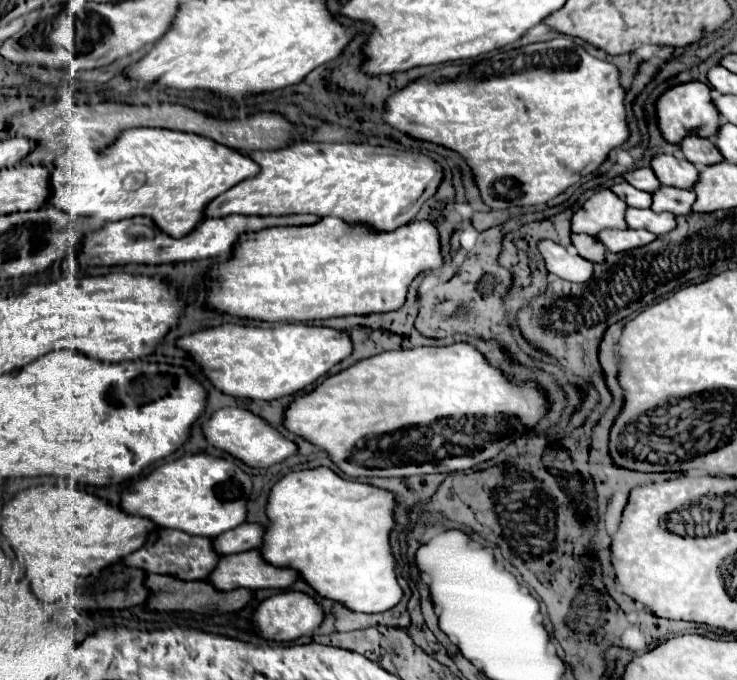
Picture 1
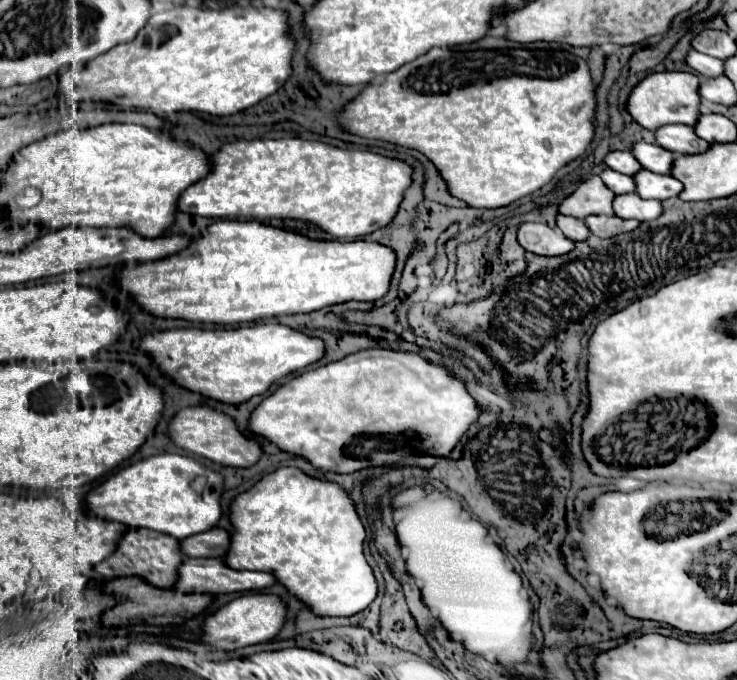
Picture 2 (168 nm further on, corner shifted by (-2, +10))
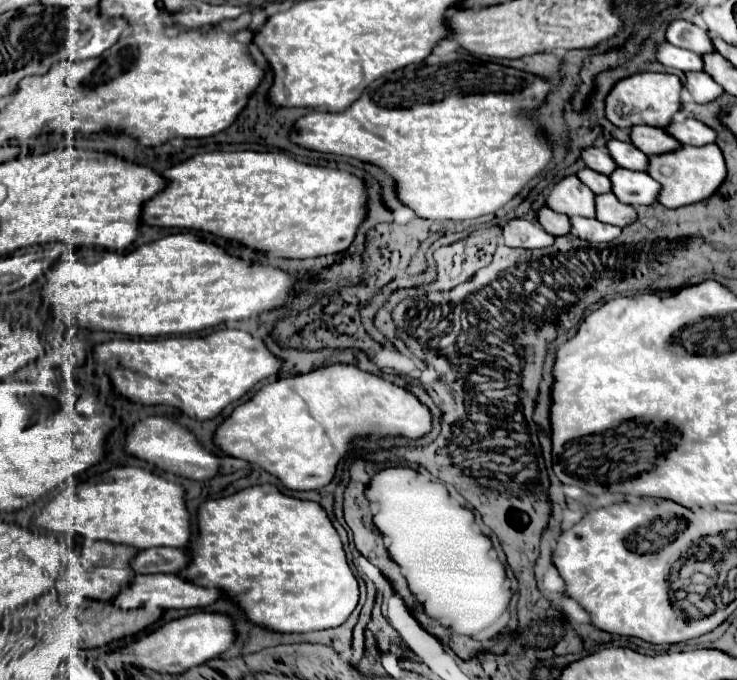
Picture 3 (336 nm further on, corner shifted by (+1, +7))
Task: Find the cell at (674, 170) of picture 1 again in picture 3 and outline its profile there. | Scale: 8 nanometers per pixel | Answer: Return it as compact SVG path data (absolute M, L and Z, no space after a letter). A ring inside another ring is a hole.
M609 141L607 149L609 149L611 157L617 159L619 167L633 169L633 171L647 171L647 167L649 167L649 157L641 149L637 149L633 143Z

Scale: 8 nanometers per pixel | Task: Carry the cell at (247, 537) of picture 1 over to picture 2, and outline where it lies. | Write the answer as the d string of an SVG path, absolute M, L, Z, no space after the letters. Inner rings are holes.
M212 528L202 534L194 534L180 542L184 558L220 558L230 546L230 534L220 528Z

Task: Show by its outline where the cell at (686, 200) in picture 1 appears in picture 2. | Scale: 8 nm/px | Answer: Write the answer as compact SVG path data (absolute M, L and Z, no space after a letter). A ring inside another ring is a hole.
M640 170L640 174L632 176L636 182L636 194L640 198L654 198L654 200L668 200L674 198L682 192L682 184L672 178L672 176L664 176L664 174L654 174L648 170Z

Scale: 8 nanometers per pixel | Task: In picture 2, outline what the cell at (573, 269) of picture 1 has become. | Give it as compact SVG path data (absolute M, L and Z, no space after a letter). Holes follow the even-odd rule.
M522 222L518 226L518 242L524 250L540 256L562 256L574 246L574 242L558 228L550 228L538 222Z

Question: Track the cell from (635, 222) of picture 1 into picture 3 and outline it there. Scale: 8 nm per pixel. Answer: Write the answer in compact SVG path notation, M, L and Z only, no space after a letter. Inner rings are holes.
M605 193L605 195L597 195L597 219L625 227L637 221L637 211L633 205L621 203L613 193Z

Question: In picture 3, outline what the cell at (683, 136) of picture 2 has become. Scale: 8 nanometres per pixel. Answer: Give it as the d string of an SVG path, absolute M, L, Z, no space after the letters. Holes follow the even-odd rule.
M635 125L631 131L631 141L649 157L669 153L681 147L681 143L675 137L671 137L665 129L649 125Z

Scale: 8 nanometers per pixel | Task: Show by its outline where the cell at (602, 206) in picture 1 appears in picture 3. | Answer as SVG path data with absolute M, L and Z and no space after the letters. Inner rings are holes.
M569 175L559 181L551 189L547 205L555 213L563 213L567 217L595 217L595 193L577 175Z

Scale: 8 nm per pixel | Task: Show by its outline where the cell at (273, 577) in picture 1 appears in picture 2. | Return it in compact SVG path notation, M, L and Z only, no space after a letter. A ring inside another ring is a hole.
M188 558L180 564L180 578L176 578L176 590L178 594L234 594L234 592L250 592L250 590L262 590L266 586L272 586L276 580L272 574L264 572L248 572L248 570L232 570L224 564L222 558Z

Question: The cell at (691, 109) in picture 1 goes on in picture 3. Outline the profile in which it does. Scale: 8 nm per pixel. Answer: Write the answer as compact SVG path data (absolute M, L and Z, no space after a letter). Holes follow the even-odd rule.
M637 73L621 79L607 95L607 119L621 129L631 129L633 125L641 123L653 127L667 127L673 115L681 109L681 89L681 79L667 73Z

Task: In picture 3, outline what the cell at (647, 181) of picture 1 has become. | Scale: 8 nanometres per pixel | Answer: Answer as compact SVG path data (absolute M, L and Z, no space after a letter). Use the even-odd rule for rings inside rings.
M587 147L581 153L581 159L587 163L587 167L591 167L593 171L599 171L603 175L609 175L617 169L617 163L613 161L613 157L609 155L607 149L597 149L597 147Z

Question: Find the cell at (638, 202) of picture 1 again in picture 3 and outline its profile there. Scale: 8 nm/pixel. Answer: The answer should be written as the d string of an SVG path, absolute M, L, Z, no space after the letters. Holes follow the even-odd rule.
M583 169L577 173L577 177L581 181L585 181L585 185L589 185L589 189L593 189L593 193L601 195L601 193L611 193L613 187L611 187L611 179L607 175L601 175L593 169Z

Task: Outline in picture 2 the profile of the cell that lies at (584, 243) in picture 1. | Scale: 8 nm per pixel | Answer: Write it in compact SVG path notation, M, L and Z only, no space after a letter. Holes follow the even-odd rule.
M564 214L556 216L556 226L564 232L566 238L570 238L574 242L582 242L590 234L588 228L586 228L586 224L582 220L572 218L572 216L564 216Z

